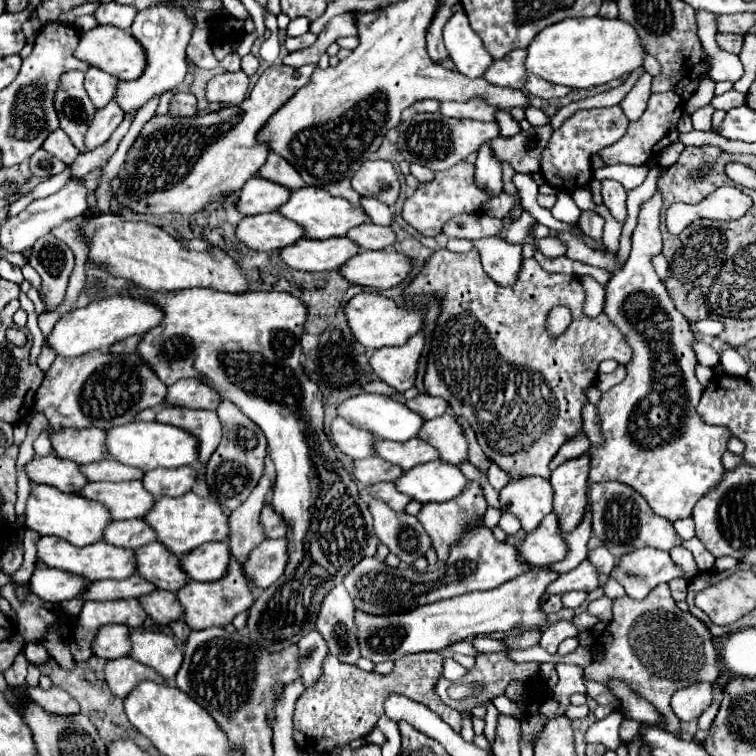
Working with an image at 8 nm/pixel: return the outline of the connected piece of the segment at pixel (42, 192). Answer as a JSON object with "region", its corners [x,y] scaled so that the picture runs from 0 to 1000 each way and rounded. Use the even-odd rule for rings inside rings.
{"region":[[[87,224],[87,226],[77,229],[77,231],[71,231],[71,234],[66,234],[66,237],[56,239],[53,245],[48,245],[48,247],[45,247],[45,250],[37,255],[40,266],[42,266],[42,263],[50,263],[50,261],[61,261],[61,258],[69,258],[69,255],[79,253],[79,247],[82,247],[82,245],[85,245],[90,237],[93,237],[93,226]]]}

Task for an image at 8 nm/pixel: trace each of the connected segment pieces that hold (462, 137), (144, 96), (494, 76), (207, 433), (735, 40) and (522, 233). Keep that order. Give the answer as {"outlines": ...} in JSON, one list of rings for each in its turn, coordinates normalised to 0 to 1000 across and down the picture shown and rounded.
{"outlines":[[[[553,149],[540,160],[532,160],[526,168],[524,194],[540,216],[556,216],[571,226],[595,224],[622,202],[630,202],[632,194],[643,187],[651,187],[661,179],[656,160],[627,160],[627,157],[598,157],[582,149]]],[[[204,4],[196,12],[183,15],[183,20],[172,36],[172,44],[190,62],[193,91],[190,91],[190,99],[185,99],[185,104],[156,107],[156,112],[153,112],[151,131],[153,131],[156,142],[164,147],[164,152],[183,147],[201,128],[209,128],[220,120],[228,120],[230,115],[235,115],[241,110],[241,104],[249,94],[249,89],[246,89],[246,60],[251,54],[254,36],[257,36],[257,28],[243,20],[241,9],[230,9],[222,4]]],[[[683,65],[672,70],[667,78],[656,78],[651,81],[651,89],[646,89],[646,97],[640,97],[640,104],[659,115],[690,118],[698,99],[693,94],[693,78],[696,78],[696,65]]],[[[220,538],[209,544],[206,557],[238,565],[251,575],[257,575],[262,581],[262,612],[265,618],[272,618],[278,602],[286,597],[294,578],[294,562],[288,557],[286,544],[254,544],[254,541],[238,541],[238,538]]],[[[952,44],[952,46],[947,46],[947,54],[950,54],[952,65],[971,70],[971,73],[976,73],[981,67],[981,60],[984,60],[984,49],[968,46],[968,44]]],[[[693,279],[690,287],[688,287],[685,292],[680,292],[677,300],[667,308],[667,313],[675,313],[677,321],[688,321],[688,324],[690,324],[690,321],[698,316],[698,311],[701,311],[701,300],[709,298],[709,295],[712,295],[712,292],[709,292],[698,279]]]]}

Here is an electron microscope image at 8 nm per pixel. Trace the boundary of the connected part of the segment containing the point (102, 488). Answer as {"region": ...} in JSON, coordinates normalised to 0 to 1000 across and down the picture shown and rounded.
{"region":[[[188,636],[114,639],[114,644],[101,649],[101,655],[135,665],[143,673],[148,689],[193,681],[204,665],[204,657],[190,647]]]}

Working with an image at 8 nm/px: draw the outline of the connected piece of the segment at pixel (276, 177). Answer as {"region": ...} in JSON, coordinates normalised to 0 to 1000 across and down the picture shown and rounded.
{"region":[[[365,202],[354,205],[352,216],[341,226],[341,234],[354,237],[354,239],[368,242],[368,245],[376,245],[384,253],[392,253],[392,250],[402,247],[402,239],[394,231],[394,226],[381,213],[376,213],[370,205],[365,205]]]}

